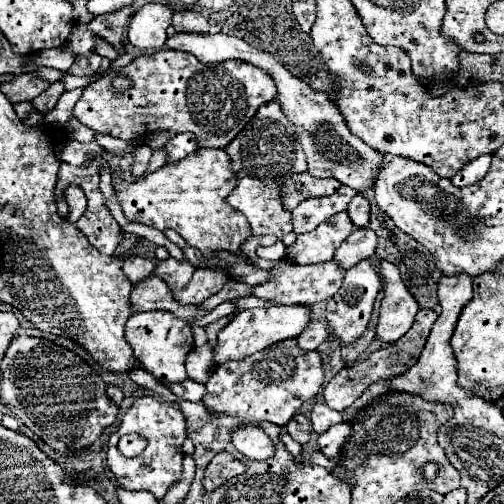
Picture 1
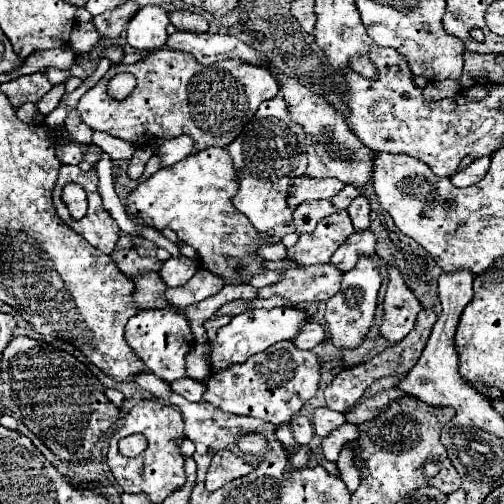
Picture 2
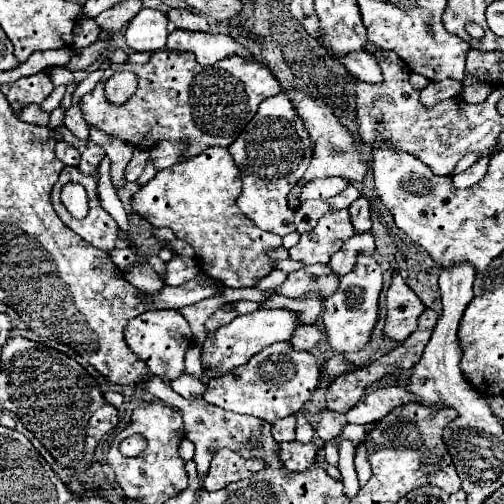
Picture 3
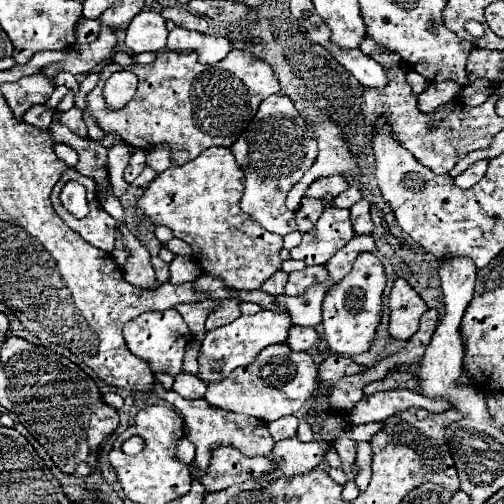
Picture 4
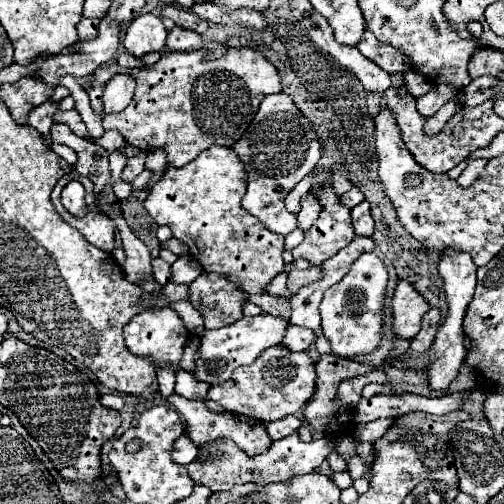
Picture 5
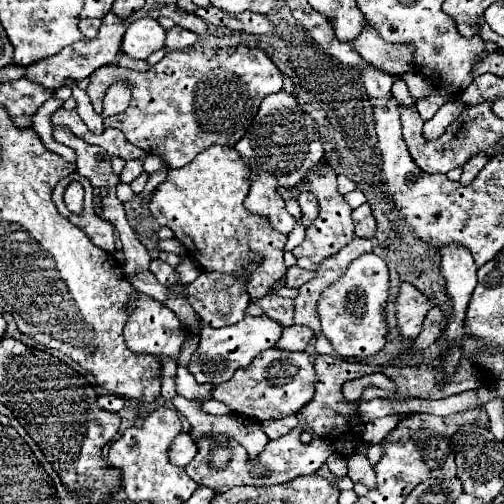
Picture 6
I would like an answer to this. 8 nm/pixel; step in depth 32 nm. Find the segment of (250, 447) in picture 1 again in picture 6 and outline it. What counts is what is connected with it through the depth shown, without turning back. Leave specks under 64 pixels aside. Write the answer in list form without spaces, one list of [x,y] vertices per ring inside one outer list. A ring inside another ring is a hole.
[[[278,348],[264,350],[260,356],[256,356],[256,360],[250,366],[238,368],[238,372],[228,382],[212,388],[212,400],[218,400],[232,408],[232,412],[246,414],[254,420],[276,420],[288,414],[296,414],[302,406],[308,404],[308,400],[312,400],[312,396],[314,396],[314,364],[310,362],[310,356],[306,352],[288,352]]]

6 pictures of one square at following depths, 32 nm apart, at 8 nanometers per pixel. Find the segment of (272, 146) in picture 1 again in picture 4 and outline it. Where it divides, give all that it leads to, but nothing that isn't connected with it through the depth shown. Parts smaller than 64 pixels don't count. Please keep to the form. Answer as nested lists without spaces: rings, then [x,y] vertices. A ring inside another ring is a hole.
[[[272,94],[262,100],[254,120],[240,134],[240,140],[230,146],[230,150],[244,172],[244,194],[240,198],[240,208],[268,232],[280,236],[294,232],[294,212],[286,208],[286,194],[312,166],[318,148],[308,122],[298,114],[292,100],[286,94]]]

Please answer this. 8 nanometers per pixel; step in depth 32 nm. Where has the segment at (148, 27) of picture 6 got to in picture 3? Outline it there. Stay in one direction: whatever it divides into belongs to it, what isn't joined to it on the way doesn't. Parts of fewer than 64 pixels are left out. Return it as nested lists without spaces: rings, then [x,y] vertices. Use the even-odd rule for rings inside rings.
[[[142,8],[126,28],[126,44],[136,52],[156,52],[166,46],[168,16],[156,8]]]

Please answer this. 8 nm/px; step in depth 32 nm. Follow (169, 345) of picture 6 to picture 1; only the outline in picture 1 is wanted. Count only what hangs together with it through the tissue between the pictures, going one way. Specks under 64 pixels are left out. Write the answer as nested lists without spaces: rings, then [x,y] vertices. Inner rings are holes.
[[[140,312],[136,316],[130,316],[126,322],[126,342],[134,350],[134,358],[138,364],[150,372],[160,384],[172,386],[182,384],[186,380],[184,360],[188,352],[194,348],[192,330],[188,330],[186,324],[180,324],[170,312]]]

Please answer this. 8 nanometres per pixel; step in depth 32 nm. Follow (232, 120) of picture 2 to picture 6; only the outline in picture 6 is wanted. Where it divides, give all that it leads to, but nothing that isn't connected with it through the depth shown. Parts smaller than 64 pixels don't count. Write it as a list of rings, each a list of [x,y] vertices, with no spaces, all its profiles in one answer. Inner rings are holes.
[[[248,46],[172,50],[146,72],[120,68],[116,64],[102,66],[92,72],[86,88],[98,114],[102,114],[106,88],[118,78],[130,80],[132,102],[122,114],[104,118],[104,128],[116,128],[130,144],[144,152],[164,156],[170,168],[186,166],[212,144],[234,146],[252,124],[262,98],[282,90],[280,70],[264,52]]]

